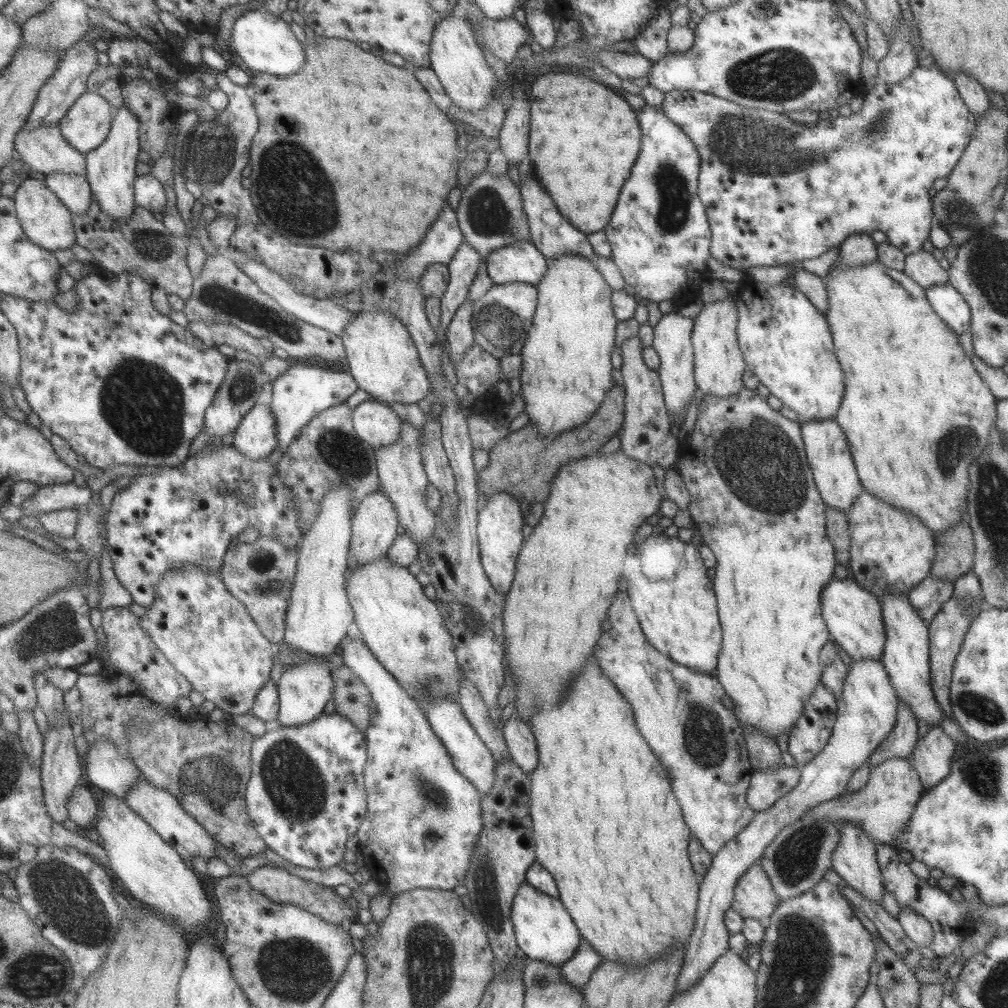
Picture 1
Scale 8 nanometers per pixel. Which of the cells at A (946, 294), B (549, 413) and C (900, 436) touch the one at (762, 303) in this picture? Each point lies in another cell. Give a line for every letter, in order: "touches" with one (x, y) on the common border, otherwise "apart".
A: apart
B: apart
C: touches (837, 362)

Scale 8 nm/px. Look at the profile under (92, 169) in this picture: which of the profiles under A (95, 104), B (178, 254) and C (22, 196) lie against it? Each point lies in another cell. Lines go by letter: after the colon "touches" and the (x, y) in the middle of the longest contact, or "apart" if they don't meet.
A: touches (99, 144)
B: touches (107, 215)
C: apart

